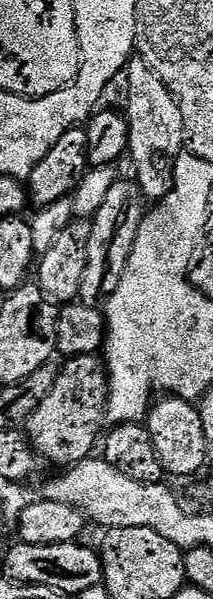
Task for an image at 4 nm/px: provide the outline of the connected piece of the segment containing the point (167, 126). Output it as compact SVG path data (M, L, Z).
M135 59L130 62L129 68L125 73L126 77L127 148L129 150L129 158L131 157L131 165L135 168L133 177L135 181L142 178L142 185L147 185L147 192L142 195L143 197L149 193L155 193L155 185L159 185L159 193L163 195L163 189L171 189L171 183L175 176L175 163L180 160L181 154L185 149L183 121L179 118L179 111L175 108L171 94L167 92L167 86L160 82L159 78L155 76L155 72L142 59Z

